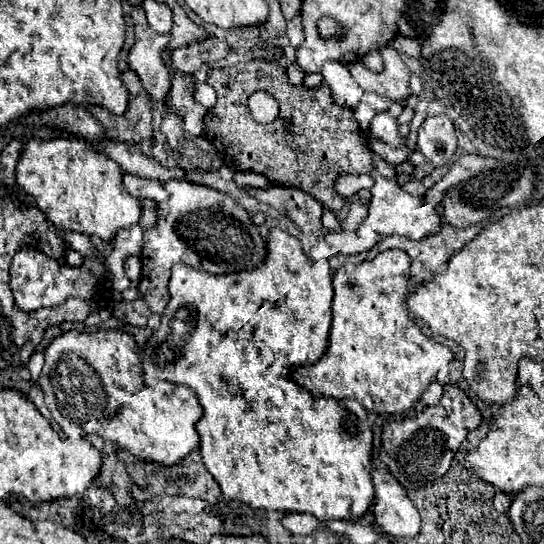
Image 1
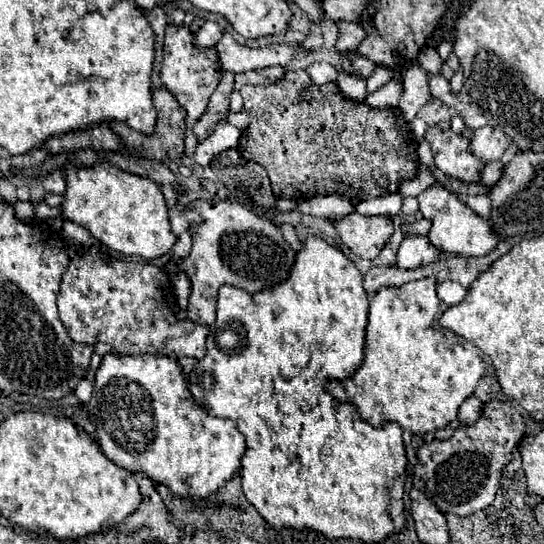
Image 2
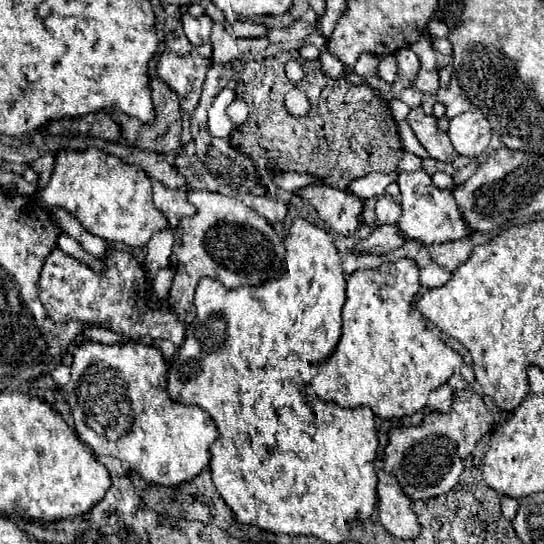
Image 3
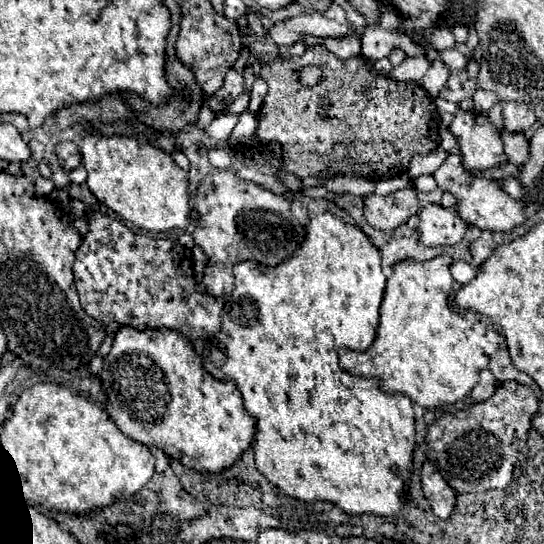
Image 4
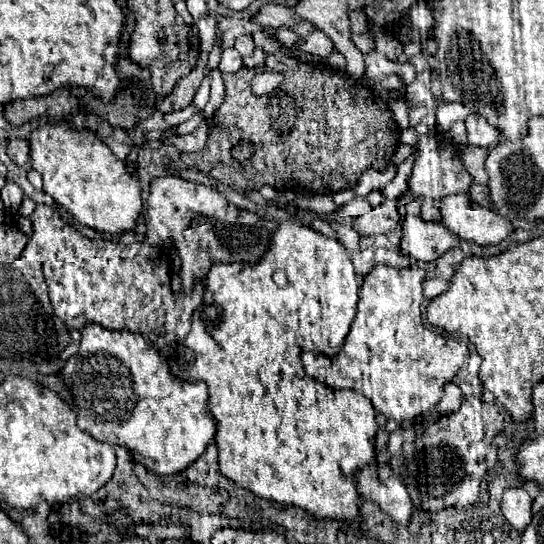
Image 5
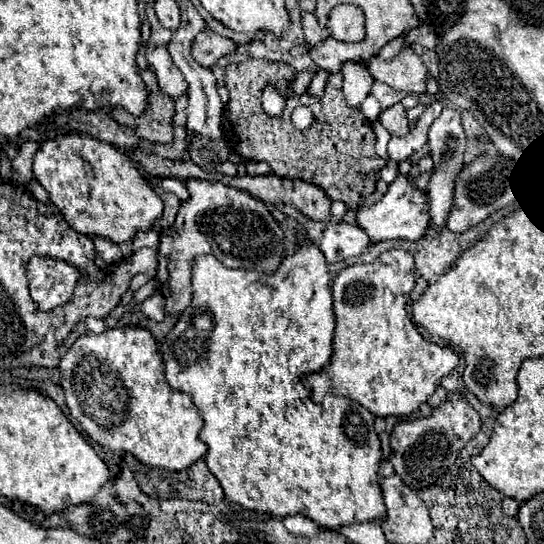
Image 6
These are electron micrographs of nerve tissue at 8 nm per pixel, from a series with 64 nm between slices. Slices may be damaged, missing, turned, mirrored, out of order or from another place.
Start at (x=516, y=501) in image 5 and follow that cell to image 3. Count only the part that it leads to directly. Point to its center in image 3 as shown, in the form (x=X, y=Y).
(x=509, y=506)

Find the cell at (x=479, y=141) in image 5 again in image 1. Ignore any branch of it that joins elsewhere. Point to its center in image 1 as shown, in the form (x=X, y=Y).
(x=437, y=137)

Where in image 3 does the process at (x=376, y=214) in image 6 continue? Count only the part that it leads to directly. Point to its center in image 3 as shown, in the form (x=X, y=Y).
(x=430, y=216)

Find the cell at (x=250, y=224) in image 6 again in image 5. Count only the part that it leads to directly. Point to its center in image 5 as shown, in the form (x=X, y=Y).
(x=188, y=223)

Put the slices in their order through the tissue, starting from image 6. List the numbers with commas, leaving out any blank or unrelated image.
6, 1, 3, 2, 4, 5

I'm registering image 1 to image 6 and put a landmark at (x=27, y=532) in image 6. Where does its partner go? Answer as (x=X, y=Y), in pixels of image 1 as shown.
(x=20, y=524)

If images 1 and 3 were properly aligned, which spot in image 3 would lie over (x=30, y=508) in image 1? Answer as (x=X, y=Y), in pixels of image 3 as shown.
(x=41, y=528)

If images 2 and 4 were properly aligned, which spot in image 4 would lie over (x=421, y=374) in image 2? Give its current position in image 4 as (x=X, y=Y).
(x=438, y=352)

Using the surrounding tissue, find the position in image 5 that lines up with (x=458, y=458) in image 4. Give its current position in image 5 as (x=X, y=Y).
(x=422, y=473)

